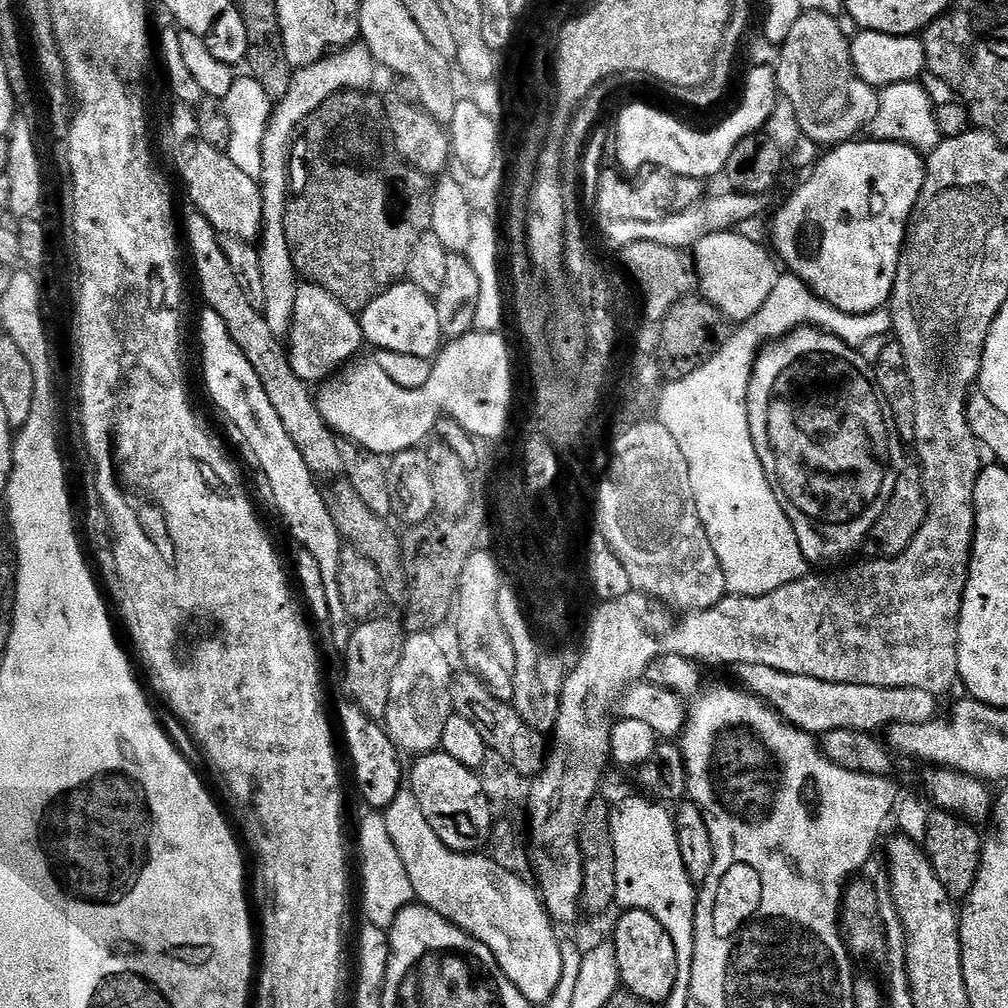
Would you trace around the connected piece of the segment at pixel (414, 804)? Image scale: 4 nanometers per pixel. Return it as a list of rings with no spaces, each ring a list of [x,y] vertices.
[[[411,790],[401,792],[391,797],[388,809],[383,809],[386,828],[402,863],[413,883],[415,899],[428,908],[433,908],[442,918],[446,918],[455,928],[460,928],[470,934],[478,942],[482,942],[494,954],[498,966],[518,986],[521,994],[534,1006],[542,1006],[556,993],[558,982],[562,978],[562,943],[561,937],[556,937],[552,929],[553,917],[546,910],[538,907],[538,891],[531,888],[525,877],[514,874],[498,862],[494,862],[487,854],[470,852],[455,852],[445,846],[434,834],[430,822],[426,822],[426,814],[422,814],[422,806],[418,806],[418,798]]]

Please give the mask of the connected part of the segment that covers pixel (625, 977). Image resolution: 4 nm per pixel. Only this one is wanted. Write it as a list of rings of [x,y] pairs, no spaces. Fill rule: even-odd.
[[[642,909],[620,912],[616,933],[610,936],[616,947],[620,984],[633,996],[653,1006],[663,1005],[671,996],[676,982],[676,952],[670,934],[654,914]]]

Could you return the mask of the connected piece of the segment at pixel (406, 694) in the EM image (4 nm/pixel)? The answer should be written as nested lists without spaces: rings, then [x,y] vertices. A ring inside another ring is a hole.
[[[435,631],[412,632],[405,639],[402,662],[398,662],[398,670],[394,670],[394,678],[390,682],[390,706],[383,723],[386,725],[388,737],[395,742],[397,749],[404,754],[409,752],[412,758],[419,758],[425,752],[435,752],[441,747],[446,722],[454,713],[452,707],[454,667],[452,668],[451,662],[448,661],[443,646],[436,641],[436,635]]]

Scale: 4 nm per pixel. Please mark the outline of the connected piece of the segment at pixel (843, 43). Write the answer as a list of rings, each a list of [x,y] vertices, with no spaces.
[[[805,11],[779,45],[780,61],[774,64],[779,95],[794,106],[798,126],[816,144],[835,146],[857,139],[878,110],[878,92],[856,72],[849,37],[838,30],[835,15]]]

